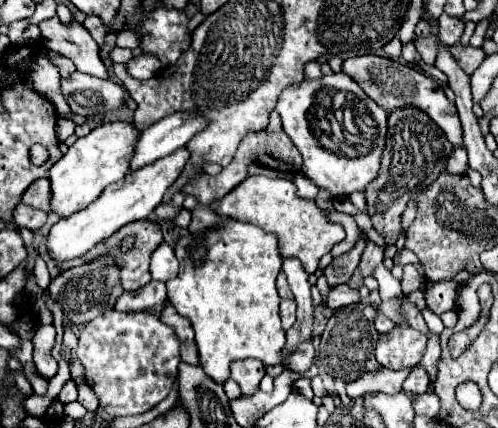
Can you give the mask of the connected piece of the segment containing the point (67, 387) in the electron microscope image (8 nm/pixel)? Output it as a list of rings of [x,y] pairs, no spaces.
[[[67,381],[67,383],[63,385],[61,393],[59,393],[59,401],[61,401],[61,403],[71,403],[71,401],[75,401],[75,399],[77,399],[77,387],[75,387],[73,381]]]

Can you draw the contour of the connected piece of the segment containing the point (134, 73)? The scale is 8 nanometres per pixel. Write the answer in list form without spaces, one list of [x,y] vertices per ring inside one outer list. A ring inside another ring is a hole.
[[[145,55],[129,59],[125,63],[125,67],[127,67],[127,73],[131,77],[137,77],[137,79],[149,79],[149,77],[153,77],[161,69],[159,61],[155,61],[153,57],[145,57]]]

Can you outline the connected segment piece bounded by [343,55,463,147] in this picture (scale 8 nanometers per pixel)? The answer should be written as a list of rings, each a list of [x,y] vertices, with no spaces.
[[[361,55],[361,57],[347,59],[343,65],[343,73],[351,75],[351,79],[357,81],[359,87],[387,113],[391,113],[391,109],[399,109],[403,105],[415,105],[417,109],[427,111],[427,115],[443,129],[443,133],[451,141],[451,145],[463,147],[463,131],[461,131],[461,123],[457,117],[457,109],[445,97],[443,87],[439,87],[431,77],[415,71],[413,67],[401,65],[393,59],[377,57],[377,55]]]

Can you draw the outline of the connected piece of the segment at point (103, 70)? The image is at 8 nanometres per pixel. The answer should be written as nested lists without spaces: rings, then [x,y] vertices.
[[[55,15],[51,19],[45,19],[39,23],[43,45],[49,51],[55,51],[67,59],[73,61],[77,71],[107,79],[107,67],[103,65],[99,57],[99,45],[93,41],[93,37],[83,29],[79,21],[69,21],[67,25],[61,23],[61,19]]]

